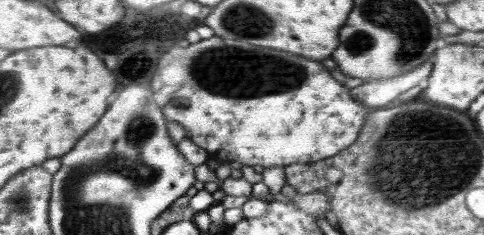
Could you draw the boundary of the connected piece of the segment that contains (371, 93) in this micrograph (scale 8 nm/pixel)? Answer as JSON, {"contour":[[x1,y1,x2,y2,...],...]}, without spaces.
{"contour":[[434,57,426,63,415,67,412,71,386,79,386,81,366,81,358,87,351,88,351,96,370,109,388,107,390,103,397,102,398,96,408,89,416,87,420,81,424,81,431,74]]}

